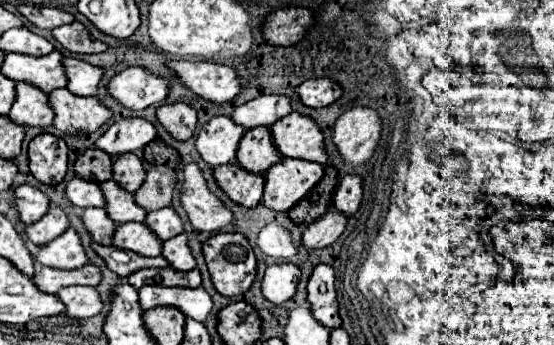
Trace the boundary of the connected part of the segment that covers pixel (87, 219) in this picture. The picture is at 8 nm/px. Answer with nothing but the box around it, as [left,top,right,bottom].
[82,208,118,244]

